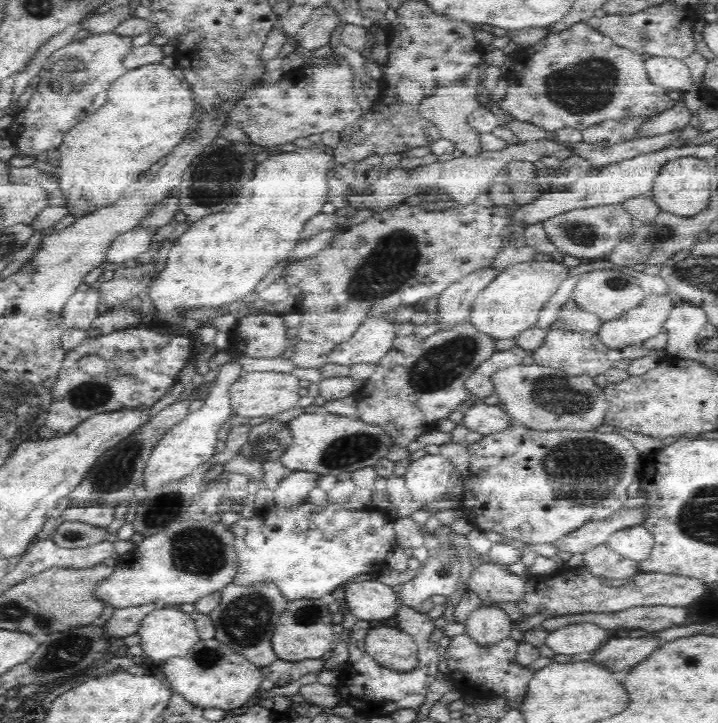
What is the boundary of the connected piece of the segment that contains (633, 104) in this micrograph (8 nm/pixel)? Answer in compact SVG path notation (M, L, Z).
M586 21L573 24L562 32L546 34L514 56L501 108L547 132L568 127L584 131L606 121L650 119L677 103L650 81L645 57L616 44Z

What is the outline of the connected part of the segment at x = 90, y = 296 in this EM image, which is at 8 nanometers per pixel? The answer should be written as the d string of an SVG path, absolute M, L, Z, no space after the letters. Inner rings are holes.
M96 289L76 291L72 294L60 312L64 328L86 332L86 328L92 324L92 320L100 314L98 300L100 300L100 293Z

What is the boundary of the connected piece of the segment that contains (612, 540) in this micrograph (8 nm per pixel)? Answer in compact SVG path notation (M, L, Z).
M634 525L614 531L608 537L606 544L610 551L640 562L650 555L654 540L646 528L642 525Z

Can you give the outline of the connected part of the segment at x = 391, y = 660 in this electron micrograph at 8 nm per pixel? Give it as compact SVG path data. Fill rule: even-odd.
M380 625L365 636L367 653L390 672L407 673L419 665L419 645L407 632Z

